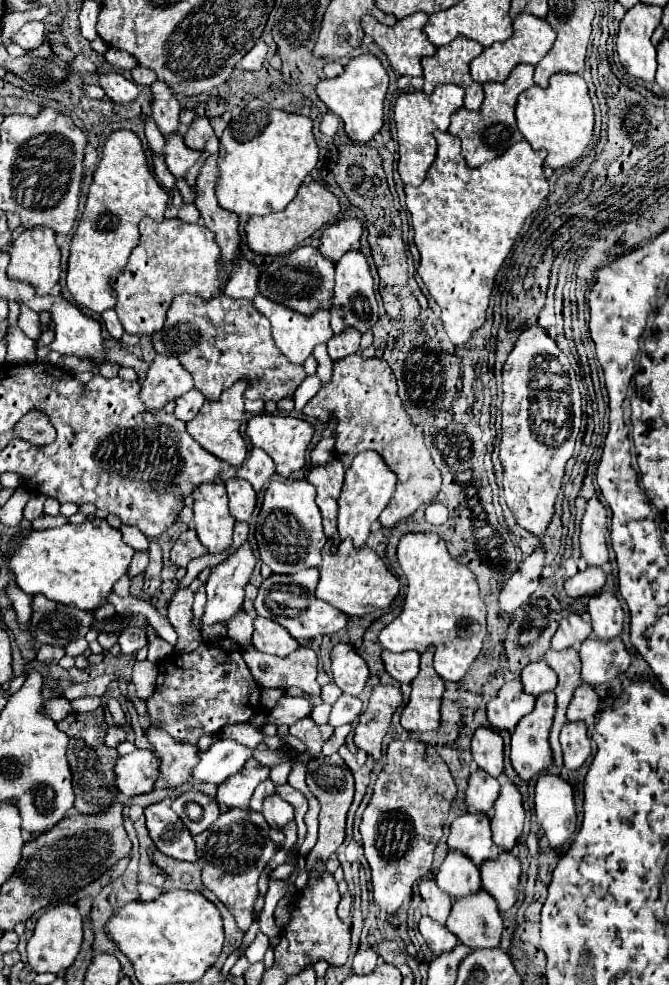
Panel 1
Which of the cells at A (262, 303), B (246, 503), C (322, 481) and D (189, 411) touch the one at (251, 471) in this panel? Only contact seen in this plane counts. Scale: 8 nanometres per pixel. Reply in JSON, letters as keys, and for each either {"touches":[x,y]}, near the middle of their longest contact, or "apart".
{"A":"apart","B":{"touches":[248,481]},"C":"apart","D":"apart"}

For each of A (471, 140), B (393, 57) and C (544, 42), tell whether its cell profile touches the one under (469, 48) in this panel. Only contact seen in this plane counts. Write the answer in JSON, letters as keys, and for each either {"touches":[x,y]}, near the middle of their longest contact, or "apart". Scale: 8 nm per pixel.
{"A":{"touches":[481,103]},"B":{"touches":[425,56]},"C":{"touches":[469,69]}}

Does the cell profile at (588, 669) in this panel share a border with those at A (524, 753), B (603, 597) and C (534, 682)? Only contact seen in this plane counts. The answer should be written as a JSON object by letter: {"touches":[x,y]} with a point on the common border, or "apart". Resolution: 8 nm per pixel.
{"A":"apart","B":{"touches":[604,639]},"C":"apart"}

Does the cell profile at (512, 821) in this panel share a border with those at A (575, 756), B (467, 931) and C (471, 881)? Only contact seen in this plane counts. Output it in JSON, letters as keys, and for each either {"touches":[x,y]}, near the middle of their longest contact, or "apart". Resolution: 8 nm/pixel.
{"A":"apart","B":"apart","C":"apart"}

